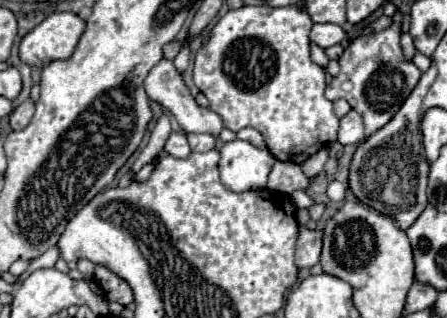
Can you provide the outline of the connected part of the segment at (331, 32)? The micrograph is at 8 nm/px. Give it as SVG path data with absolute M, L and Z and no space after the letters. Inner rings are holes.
M313 24L311 40L321 48L341 44L345 38L347 38L345 30L341 26L337 26L337 24Z

